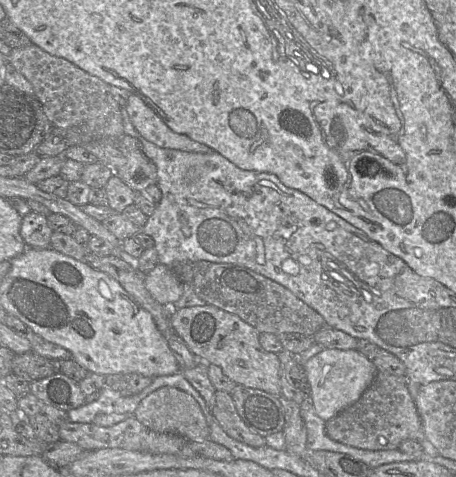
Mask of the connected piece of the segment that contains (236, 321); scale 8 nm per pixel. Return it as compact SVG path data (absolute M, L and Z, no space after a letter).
M205 304L178 309L170 321L173 331L202 363L219 366L237 385L259 389L273 396L282 395L278 354L264 350L258 331L237 315Z

